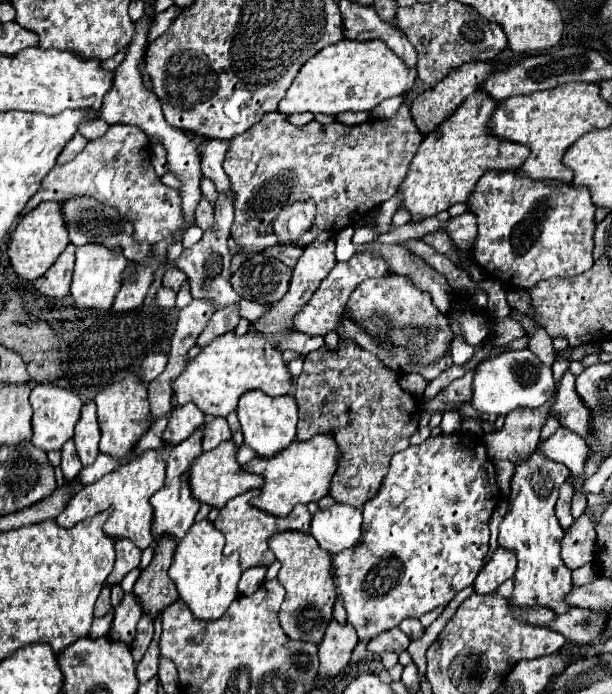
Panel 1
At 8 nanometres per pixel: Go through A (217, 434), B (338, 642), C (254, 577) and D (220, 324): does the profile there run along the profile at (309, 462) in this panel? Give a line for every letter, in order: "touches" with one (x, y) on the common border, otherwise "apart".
A: apart
B: apart
C: apart
D: apart

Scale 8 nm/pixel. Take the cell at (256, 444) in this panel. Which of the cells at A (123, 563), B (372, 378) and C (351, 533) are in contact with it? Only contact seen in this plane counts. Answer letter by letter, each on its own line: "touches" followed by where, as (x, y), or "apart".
A: apart
B: touches (297, 414)
C: apart

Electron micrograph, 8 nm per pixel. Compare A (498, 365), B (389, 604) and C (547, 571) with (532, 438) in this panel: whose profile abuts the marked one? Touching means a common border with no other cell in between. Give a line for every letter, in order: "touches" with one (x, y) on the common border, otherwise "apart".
A: touches (528, 408)
B: touches (488, 457)
C: touches (527, 458)

